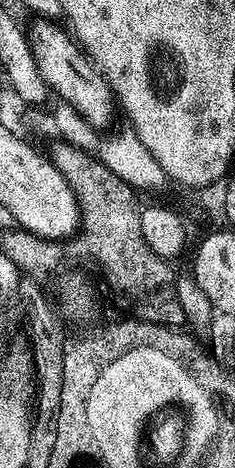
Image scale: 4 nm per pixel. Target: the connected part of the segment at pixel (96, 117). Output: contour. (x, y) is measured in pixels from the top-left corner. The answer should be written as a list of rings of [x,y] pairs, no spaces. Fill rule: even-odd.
[[[48,17],[37,20],[26,31],[28,48],[32,50],[38,73],[42,73],[49,92],[53,96],[57,95],[57,100],[72,106],[92,128],[103,129],[102,127],[110,126],[112,114],[117,114],[118,104],[108,82],[98,74],[92,60],[84,54],[80,44],[63,26],[60,28],[56,21]]]

